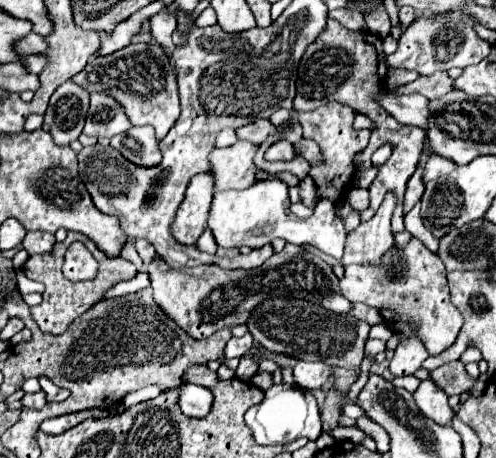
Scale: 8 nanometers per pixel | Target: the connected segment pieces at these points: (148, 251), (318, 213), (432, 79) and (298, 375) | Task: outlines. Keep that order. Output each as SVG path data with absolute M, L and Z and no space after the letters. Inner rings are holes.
M136 240L136 248L138 248L138 254L140 254L140 258L144 260L146 266L156 258L156 250L148 240Z
M280 178L270 180L258 180L246 190L230 190L230 192L216 192L208 228L212 230L218 246L222 248L262 248L264 244L270 244L274 238L284 238L292 244L312 244L324 254L330 254L332 258L340 260L344 254L346 244L346 228L343 221L334 214L334 204L329 199L323 199L315 206L310 218L300 219L292 216L290 200L288 197L289 186Z
M438 71L430 76L418 76L418 80L414 80L412 84L406 84L406 86L400 86L394 90L394 94L422 94L426 98L438 98L446 92L452 92L454 86L452 86L452 78L448 76L446 71Z
M318 360L318 362L298 362L294 366L294 380L304 390L322 388L330 380L332 374L334 374L334 368L330 368L330 364L322 364L322 360Z

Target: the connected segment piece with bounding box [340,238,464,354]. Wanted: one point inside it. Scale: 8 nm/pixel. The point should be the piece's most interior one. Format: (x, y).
(410, 288)

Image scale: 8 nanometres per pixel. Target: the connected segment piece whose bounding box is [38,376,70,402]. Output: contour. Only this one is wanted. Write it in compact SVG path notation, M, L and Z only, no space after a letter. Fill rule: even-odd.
M40 376L38 378L40 382L40 386L42 386L42 390L46 392L46 396L48 396L48 402L58 402L58 400L66 400L68 396L70 396L70 392L68 390L64 390L64 388L58 388L50 378L46 378L46 376Z

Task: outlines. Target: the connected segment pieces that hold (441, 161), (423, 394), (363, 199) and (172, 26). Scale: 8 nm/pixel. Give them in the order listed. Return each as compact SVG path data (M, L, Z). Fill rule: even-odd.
M432 156L426 164L426 170L424 170L424 182L430 182L430 180L436 180L438 176L446 176L454 170L456 166L452 164L452 160L446 160L444 156Z
M424 380L414 392L414 398L426 418L434 420L440 426L450 426L454 410L448 406L448 396L438 386L434 386L432 380Z
M362 188L352 190L352 194L348 194L348 202L354 210L366 210L368 208L368 190L362 190Z
M162 8L158 14L154 14L150 18L150 32L152 32L154 40L166 50L168 56L174 50L174 42L170 38L174 30L176 30L176 18L168 12L168 8Z

